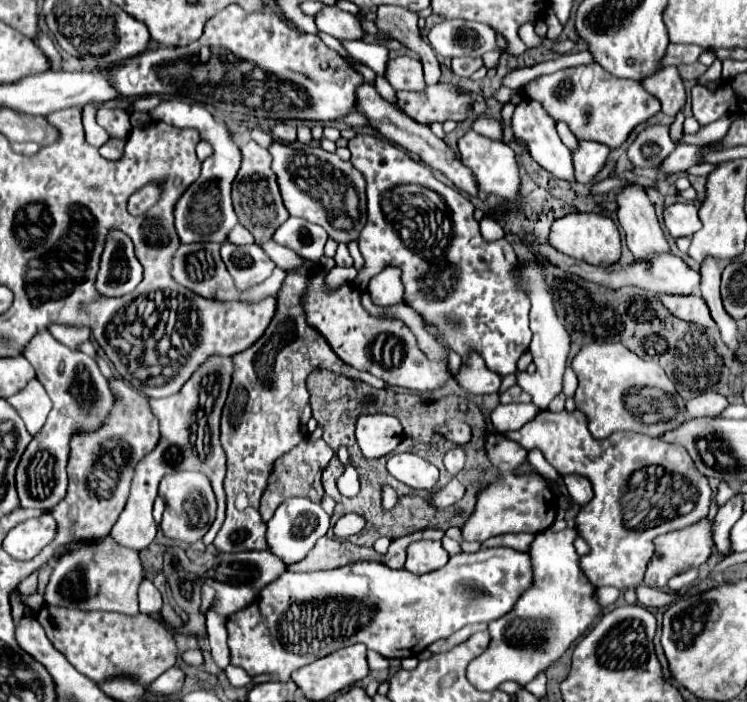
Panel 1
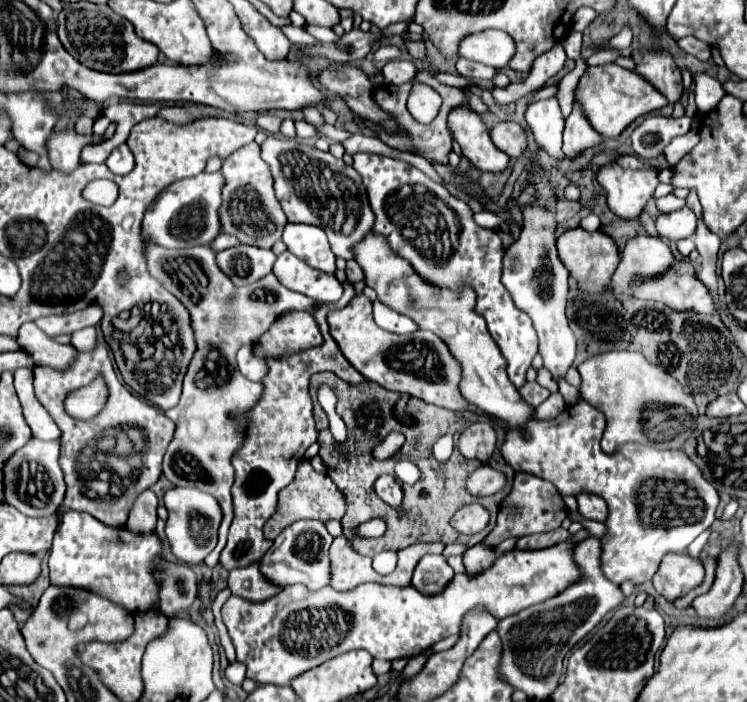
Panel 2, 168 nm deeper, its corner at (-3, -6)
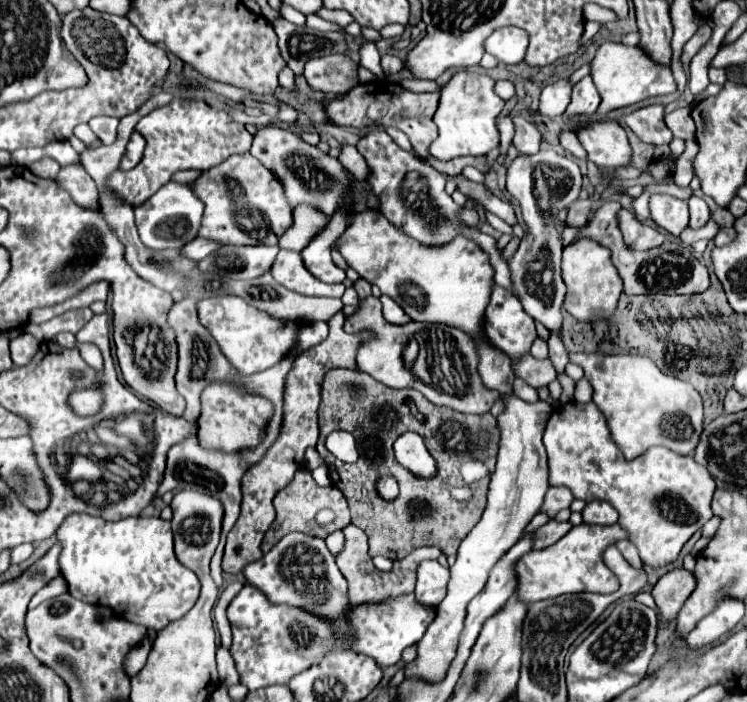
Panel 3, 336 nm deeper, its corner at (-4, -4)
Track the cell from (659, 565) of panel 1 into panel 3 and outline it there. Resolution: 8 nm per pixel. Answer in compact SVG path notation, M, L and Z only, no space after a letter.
M673 569L665 573L653 587L653 599L659 609L659 627L669 625L677 619L681 605L695 589L695 577L691 571Z

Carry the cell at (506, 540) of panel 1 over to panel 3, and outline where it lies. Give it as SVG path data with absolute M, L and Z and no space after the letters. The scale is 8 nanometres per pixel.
M551 519L547 525L543 525L543 527L539 527L539 529L535 531L535 545L533 545L533 547L535 547L535 549L545 549L545 547L557 543L561 537L565 537L565 535L569 533L571 527L573 527L573 525L571 525L569 521L559 523L559 521Z

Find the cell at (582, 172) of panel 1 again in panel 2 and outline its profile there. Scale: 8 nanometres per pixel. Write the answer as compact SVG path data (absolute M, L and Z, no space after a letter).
M574 103L574 111L572 115L566 119L566 129L564 129L564 153L568 159L578 159L586 149L590 147L598 147L604 141L604 137L600 137L590 123L586 121L586 117L582 115L580 107Z

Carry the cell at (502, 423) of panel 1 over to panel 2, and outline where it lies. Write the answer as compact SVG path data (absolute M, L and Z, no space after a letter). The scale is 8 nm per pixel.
M552 393L540 407L536 407L536 419L554 419L564 411L564 399L560 393Z

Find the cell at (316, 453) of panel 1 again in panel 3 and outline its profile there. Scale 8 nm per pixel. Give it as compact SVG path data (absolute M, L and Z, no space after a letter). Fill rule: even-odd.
M299 469L299 471L295 473L293 481L291 481L285 489L281 489L281 491L277 493L273 505L275 505L275 509L277 509L277 519L273 521L271 529L265 533L265 539L263 539L263 545L261 545L261 551L263 551L263 553L267 553L269 549L273 549L273 545L277 545L277 541L281 541L281 517L283 517L283 537L285 537L287 533L301 531L301 533L309 533L309 535L313 535L313 537L325 539L325 537L327 537L329 533L333 533L335 529L345 529L345 527L349 525L349 521L351 521L349 509L347 509L347 501L345 501L345 497L343 497L343 493L341 493L337 487L333 487L333 485L329 485L329 487L319 487L319 485L313 481L309 469ZM323 507L333 509L335 515L337 515L335 525L331 525L331 527L327 527L327 529L321 529L321 527L315 523L315 513L317 513L319 509L323 509Z

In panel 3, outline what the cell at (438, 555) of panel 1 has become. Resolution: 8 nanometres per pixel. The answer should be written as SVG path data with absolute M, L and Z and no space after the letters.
M423 561L417 571L415 597L425 607L437 607L447 593L449 569L441 567L439 561Z

